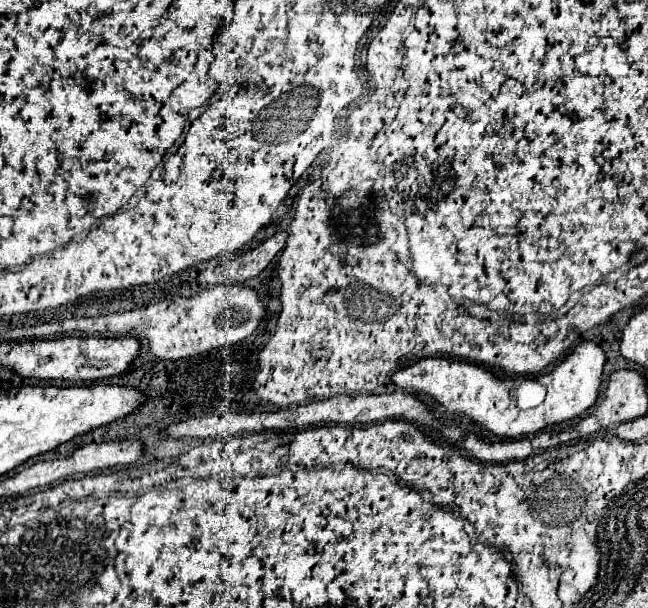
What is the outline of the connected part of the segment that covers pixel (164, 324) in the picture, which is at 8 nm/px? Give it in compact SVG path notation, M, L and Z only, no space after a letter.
M211 286L191 298L159 302L135 312L113 314L113 336L135 336L149 342L149 352L157 360L179 360L247 338L263 318L265 308L259 296L247 286Z

